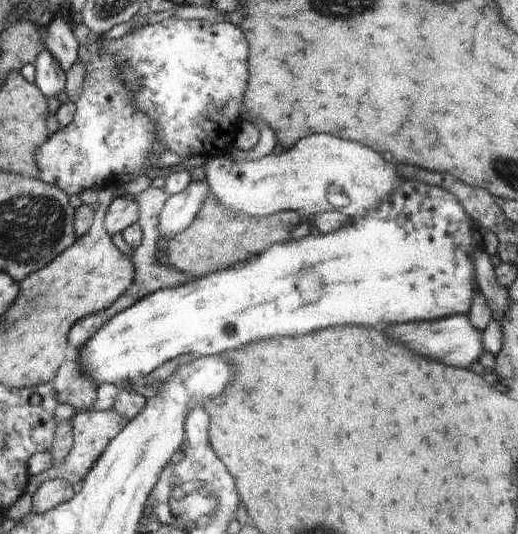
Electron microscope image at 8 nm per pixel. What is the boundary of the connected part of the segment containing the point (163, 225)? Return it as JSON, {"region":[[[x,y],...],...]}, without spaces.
{"region":[[[205,181],[189,184],[181,193],[170,195],[159,213],[159,233],[172,238],[193,224],[202,211],[202,205],[210,195],[210,187]]]}

